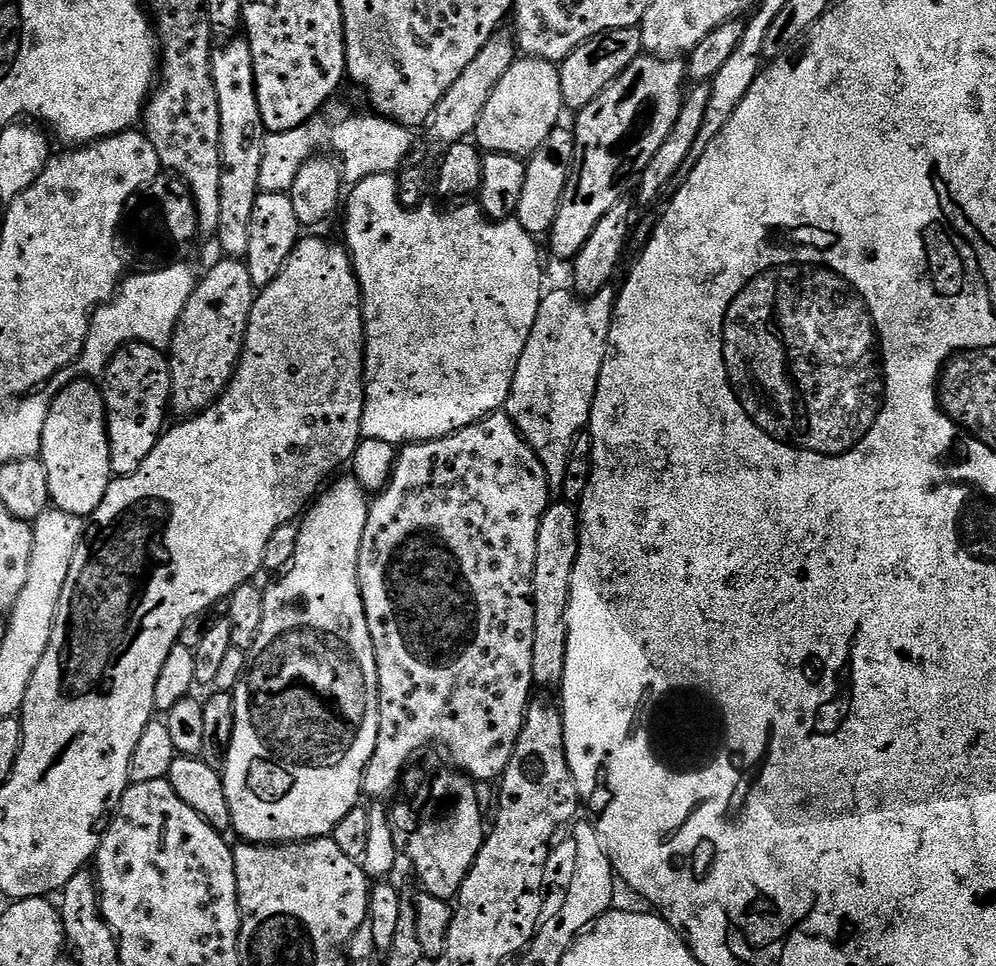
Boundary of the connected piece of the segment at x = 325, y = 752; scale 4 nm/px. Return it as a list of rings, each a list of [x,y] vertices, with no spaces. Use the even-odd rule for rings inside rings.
[[[347,475],[333,479],[317,495],[314,503],[307,509],[306,515],[299,521],[298,550],[294,550],[294,558],[290,567],[277,579],[281,580],[277,584],[267,585],[264,588],[262,626],[258,630],[258,638],[250,653],[248,669],[231,693],[234,728],[228,753],[225,754],[222,775],[226,790],[226,802],[230,802],[231,831],[237,832],[241,841],[250,844],[286,844],[297,840],[318,840],[331,837],[335,828],[342,822],[342,818],[361,803],[364,791],[364,771],[378,742],[378,718],[380,717],[378,666],[374,654],[374,642],[370,638],[370,626],[366,622],[366,610],[362,602],[360,575],[358,574],[358,558],[362,546],[362,534],[366,530],[368,521],[370,496],[357,482],[355,475]]]

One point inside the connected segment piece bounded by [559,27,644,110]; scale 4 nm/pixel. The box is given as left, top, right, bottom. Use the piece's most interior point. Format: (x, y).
(583, 75)

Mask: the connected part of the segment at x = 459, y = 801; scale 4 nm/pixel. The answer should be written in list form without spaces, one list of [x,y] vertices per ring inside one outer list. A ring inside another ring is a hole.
[[[459,770],[452,772],[440,772],[432,780],[432,789],[428,792],[428,801],[415,808],[412,804],[391,805],[388,817],[390,818],[390,830],[394,830],[394,846],[397,853],[402,854],[412,863],[416,876],[427,895],[434,898],[452,902],[460,892],[462,882],[466,882],[466,874],[474,866],[478,854],[484,845],[486,824],[484,828],[485,809],[480,808],[478,797],[475,794],[476,785],[470,776],[465,776]]]

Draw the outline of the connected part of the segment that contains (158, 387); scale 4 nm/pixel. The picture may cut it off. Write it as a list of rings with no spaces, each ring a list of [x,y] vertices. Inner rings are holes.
[[[126,344],[115,352],[102,376],[112,474],[113,477],[129,476],[150,458],[150,450],[154,450],[165,431],[164,419],[170,416],[172,379],[168,357],[161,349],[149,344]]]

